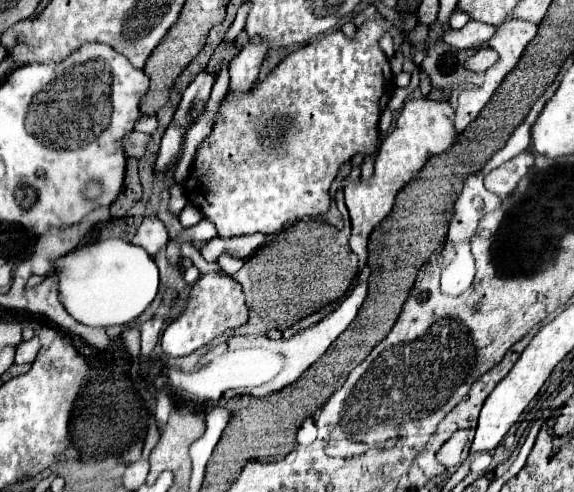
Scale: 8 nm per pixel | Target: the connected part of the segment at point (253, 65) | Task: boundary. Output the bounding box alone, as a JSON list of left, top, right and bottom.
[229,40,269,92]

